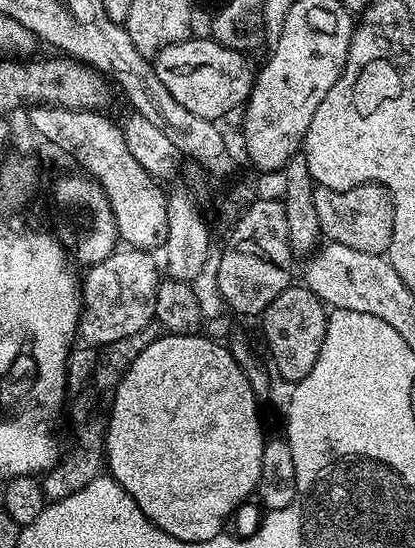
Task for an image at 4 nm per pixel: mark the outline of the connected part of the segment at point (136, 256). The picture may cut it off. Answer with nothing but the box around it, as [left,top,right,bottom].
[77,246,159,346]

